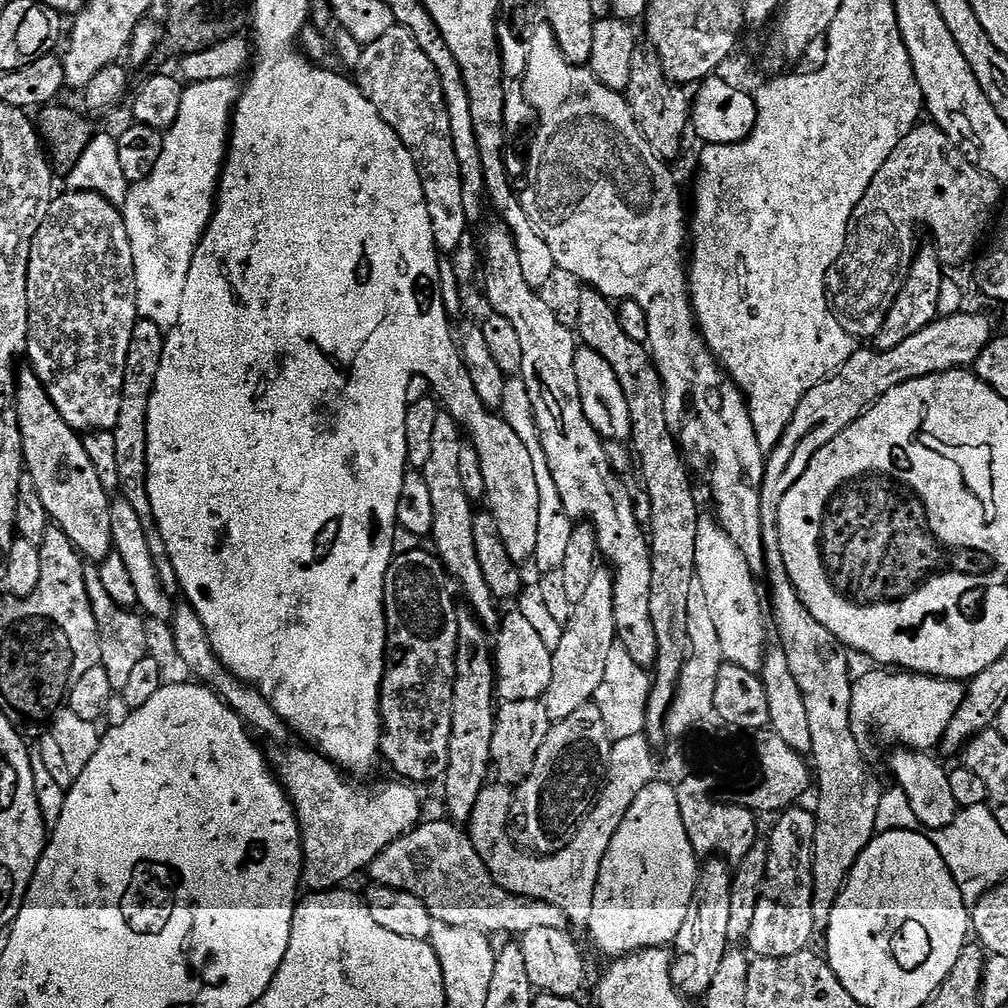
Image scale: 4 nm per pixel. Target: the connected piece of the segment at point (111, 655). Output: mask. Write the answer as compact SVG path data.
M96 566L85 567L86 593L89 594L90 606L93 607L94 618L97 619L98 638L100 639L100 665L106 670L110 678L113 693L123 693L126 681L130 678L135 664L142 662L142 658L149 655L148 628L144 625L145 617L139 611L123 608L110 598L106 586L102 586L100 569Z

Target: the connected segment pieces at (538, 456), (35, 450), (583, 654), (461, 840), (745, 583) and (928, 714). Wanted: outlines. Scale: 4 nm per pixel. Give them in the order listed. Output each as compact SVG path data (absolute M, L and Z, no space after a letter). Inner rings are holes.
M505 379L504 397L500 402L499 411L502 413L504 423L510 426L510 430L514 430L514 434L523 438L526 451L534 462L534 482L538 482L538 546L534 564L540 567L541 573L557 571L562 562L566 562L566 545L570 542L574 520L566 514L562 498L558 495L558 486L554 486L554 478L550 478L550 466L546 466L546 450L542 450L542 442L536 434L536 419L532 413L530 394L523 380Z
M31 366L17 371L16 409L22 430L26 472L46 505L51 523L64 531L64 538L73 544L85 561L105 560L114 550L110 534L112 500L109 489L102 486L98 470L94 470L94 462L90 462L90 454L86 454L81 433L58 414L58 406L50 402L50 394Z
M597 567L596 573L590 578L582 598L572 605L572 617L563 625L561 641L552 654L552 677L550 686L544 692L542 703L548 711L549 721L555 722L568 718L578 710L578 706L589 703L595 697L598 686L602 686L602 674L606 674L606 658L617 643L616 623L614 622L614 584L611 571L607 567Z
M423 821L412 831L388 844L368 867L371 881L412 893L425 904L433 920L452 926L477 928L480 932L517 932L539 928L564 928L564 913L545 900L514 895L494 882L488 867L469 839L467 831L455 821Z
M702 516L699 520L698 535L696 537L697 545L695 547L695 568L696 568L696 577L699 578L705 597L707 599L707 607L709 607L709 613L711 617L714 618L715 629L718 630L719 641L722 646L723 659L730 664L737 664L742 666L742 670L750 670L754 673L759 673L764 667L764 653L766 651L766 643L764 644L764 616L766 620L766 612L760 609L760 592L756 589L756 580L757 577L750 570L750 566L746 566L746 558L742 558L742 550L738 550L735 542L725 534L723 528L720 527L719 523L713 518L708 516Z
M874 668L874 671L866 672L861 677L858 676L853 681L851 696L851 724L852 729L855 732L856 739L862 744L867 743L867 740L872 736L872 730L876 729L888 739L896 739L898 740L896 741L897 743L900 743L901 745L909 747L913 750L930 750L934 745L937 747L943 739L944 732L949 728L949 724L952 721L954 714L956 714L957 710L960 709L962 698L965 697L967 692L967 687L961 681L956 680L946 680L940 677L922 675L920 673L893 672L894 674L892 674L890 672L893 671L885 670L882 668Z

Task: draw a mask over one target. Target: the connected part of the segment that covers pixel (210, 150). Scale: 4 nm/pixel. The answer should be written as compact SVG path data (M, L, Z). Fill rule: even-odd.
M210 78L189 83L181 91L178 118L164 132L164 145L158 162L145 180L139 180L129 187L128 197L122 206L126 234L130 234L130 250L134 250L136 310L139 319L154 322L165 330L176 325L178 310L182 308L182 290L186 288L186 274L190 274L190 262L216 207L230 121L238 95L236 83L233 78Z

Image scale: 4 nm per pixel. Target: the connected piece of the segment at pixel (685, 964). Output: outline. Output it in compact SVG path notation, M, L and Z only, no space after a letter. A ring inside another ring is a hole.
M708 858L699 865L694 886L694 898L690 898L690 910L686 910L686 922L678 930L674 941L675 956L672 961L672 981L685 998L703 997L714 982L714 974L722 958L730 950L726 934L730 919L730 892L733 869L723 858Z

